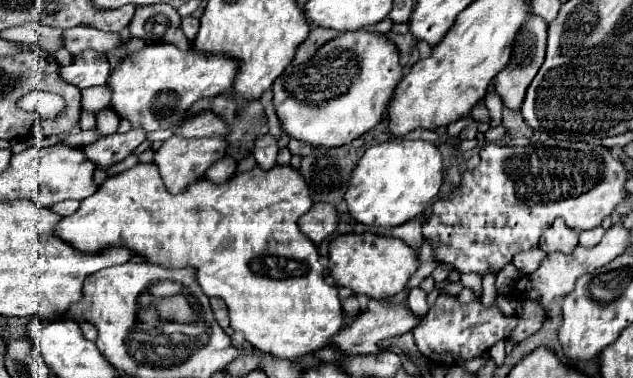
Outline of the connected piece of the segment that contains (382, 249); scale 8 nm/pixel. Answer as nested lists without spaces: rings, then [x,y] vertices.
[[[346,233],[330,241],[330,275],[340,287],[352,289],[354,295],[364,293],[372,299],[388,299],[400,293],[410,277],[418,271],[418,251],[396,237],[378,233]]]

